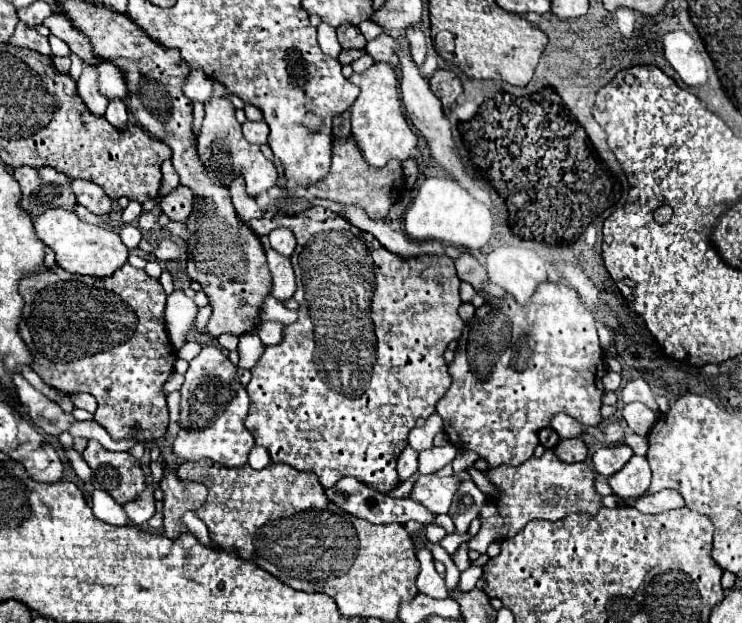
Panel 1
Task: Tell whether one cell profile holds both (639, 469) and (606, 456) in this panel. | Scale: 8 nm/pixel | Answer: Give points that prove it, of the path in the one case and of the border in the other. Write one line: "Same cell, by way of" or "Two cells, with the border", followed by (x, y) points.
Two cells, with the border (606, 479), (620, 471), (623, 465), (626, 465), (627, 461), (634, 455)

